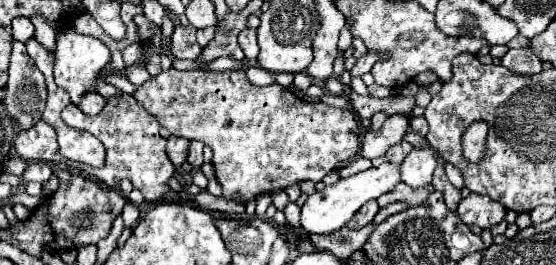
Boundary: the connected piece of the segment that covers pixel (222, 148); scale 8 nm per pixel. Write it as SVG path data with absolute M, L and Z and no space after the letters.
M175 69L161 71L157 77L151 77L143 85L139 85L133 97L145 111L157 117L159 125L165 127L171 135L199 139L213 149L211 163L227 199L233 199L235 193L241 193L247 201L251 201L261 193L275 193L307 179L319 183L337 165L351 161L361 147L359 123L353 111L329 107L325 103L307 103L303 99L297 99L289 89L277 83L255 87L245 79L243 69L223 73Z

